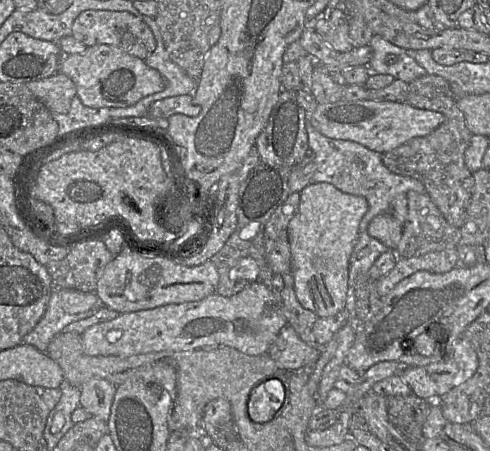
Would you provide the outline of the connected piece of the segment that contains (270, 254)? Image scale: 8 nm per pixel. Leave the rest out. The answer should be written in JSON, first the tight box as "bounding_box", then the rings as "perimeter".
{"bounding_box":[265,192,300,275],"perimeter":[[[300,192],[291,193],[275,210],[265,226],[266,261],[271,270],[282,275],[291,271],[291,250],[288,225],[296,214]]]}

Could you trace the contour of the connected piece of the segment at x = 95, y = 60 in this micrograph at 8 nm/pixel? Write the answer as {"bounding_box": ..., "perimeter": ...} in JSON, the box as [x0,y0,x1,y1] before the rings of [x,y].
{"bounding_box":[59,44,165,108],"perimeter":[[[104,44],[89,46],[80,54],[64,55],[59,72],[73,81],[76,96],[91,108],[125,108],[165,88],[162,75],[144,60]]]}

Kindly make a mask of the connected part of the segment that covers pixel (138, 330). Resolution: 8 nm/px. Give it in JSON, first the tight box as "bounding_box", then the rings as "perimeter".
{"bounding_box":[81,282,286,357],"perimeter":[[[255,282],[231,297],[214,292],[200,301],[122,313],[113,320],[90,326],[81,334],[81,340],[88,356],[129,357],[161,351],[198,350],[214,343],[258,356],[268,352],[286,325],[281,298],[277,299],[264,284]]]}

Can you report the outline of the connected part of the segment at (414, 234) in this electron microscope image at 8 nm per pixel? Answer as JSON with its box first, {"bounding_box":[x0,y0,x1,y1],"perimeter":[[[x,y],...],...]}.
{"bounding_box":[395,191,461,258],"perimeter":[[[408,191],[406,193],[408,214],[402,227],[402,236],[395,253],[398,258],[412,258],[456,248],[461,239],[460,228],[450,225],[427,193]]]}

